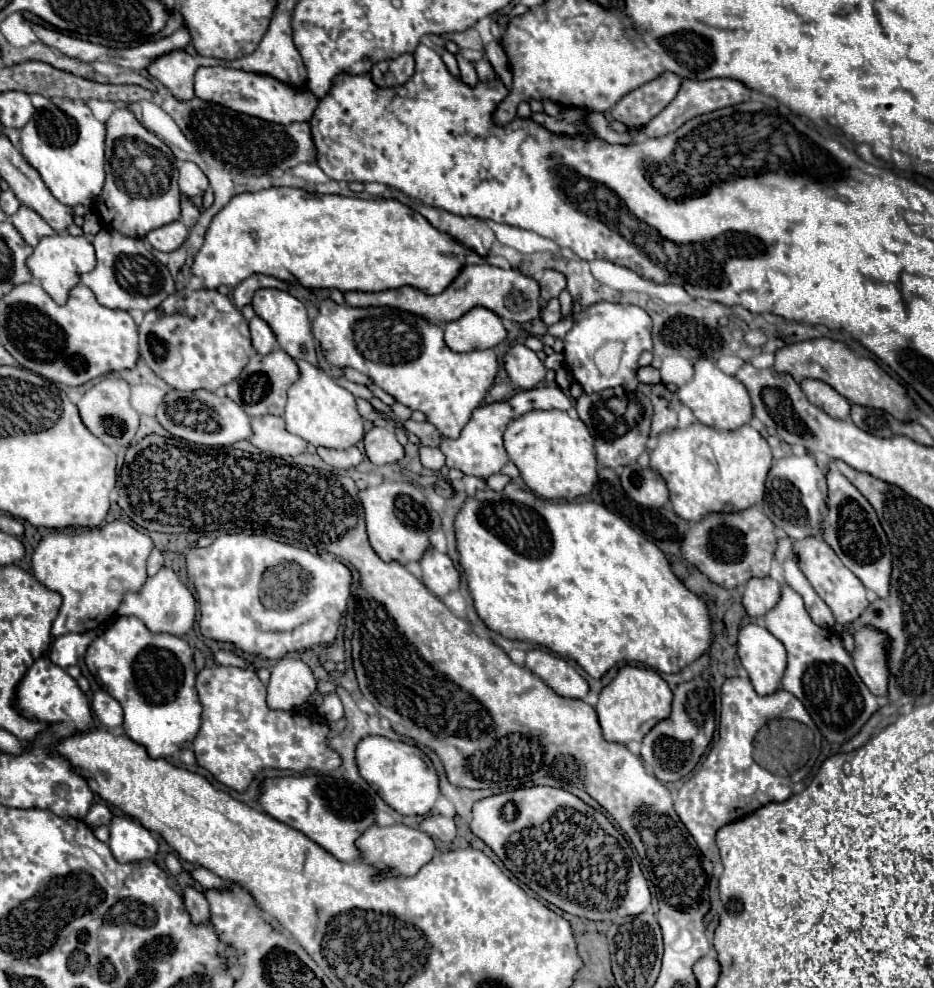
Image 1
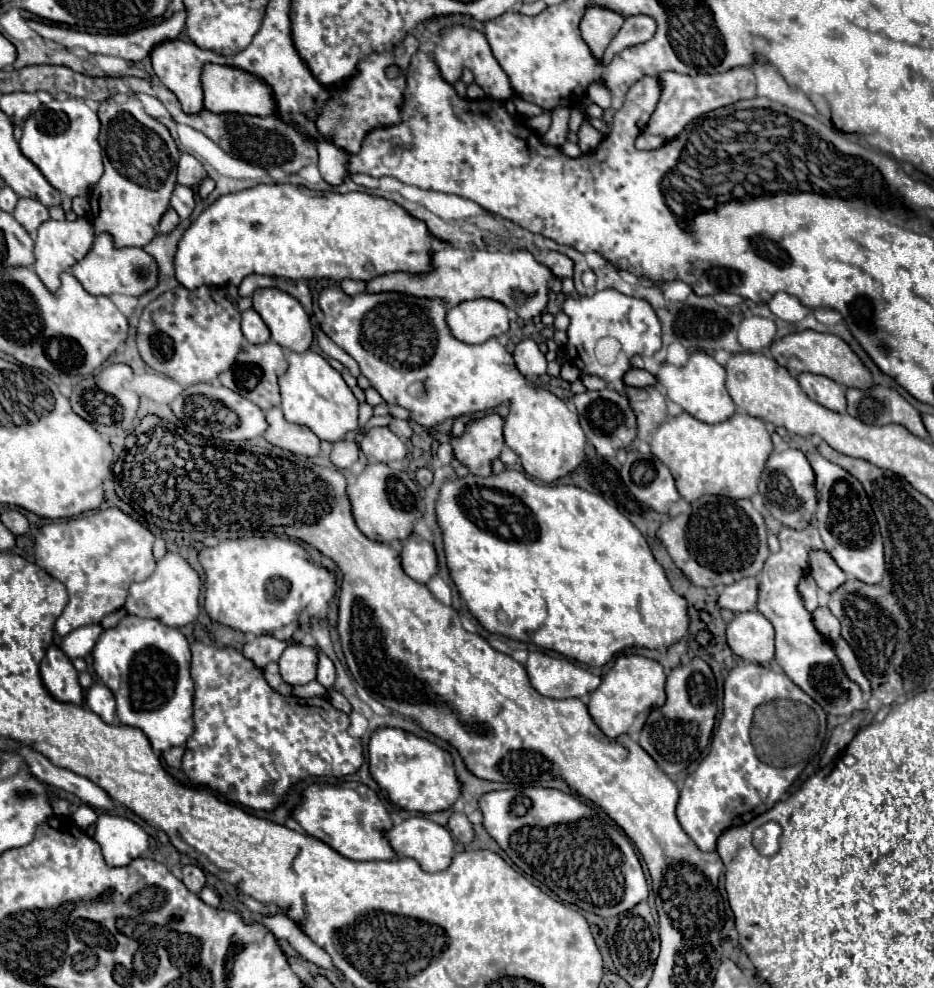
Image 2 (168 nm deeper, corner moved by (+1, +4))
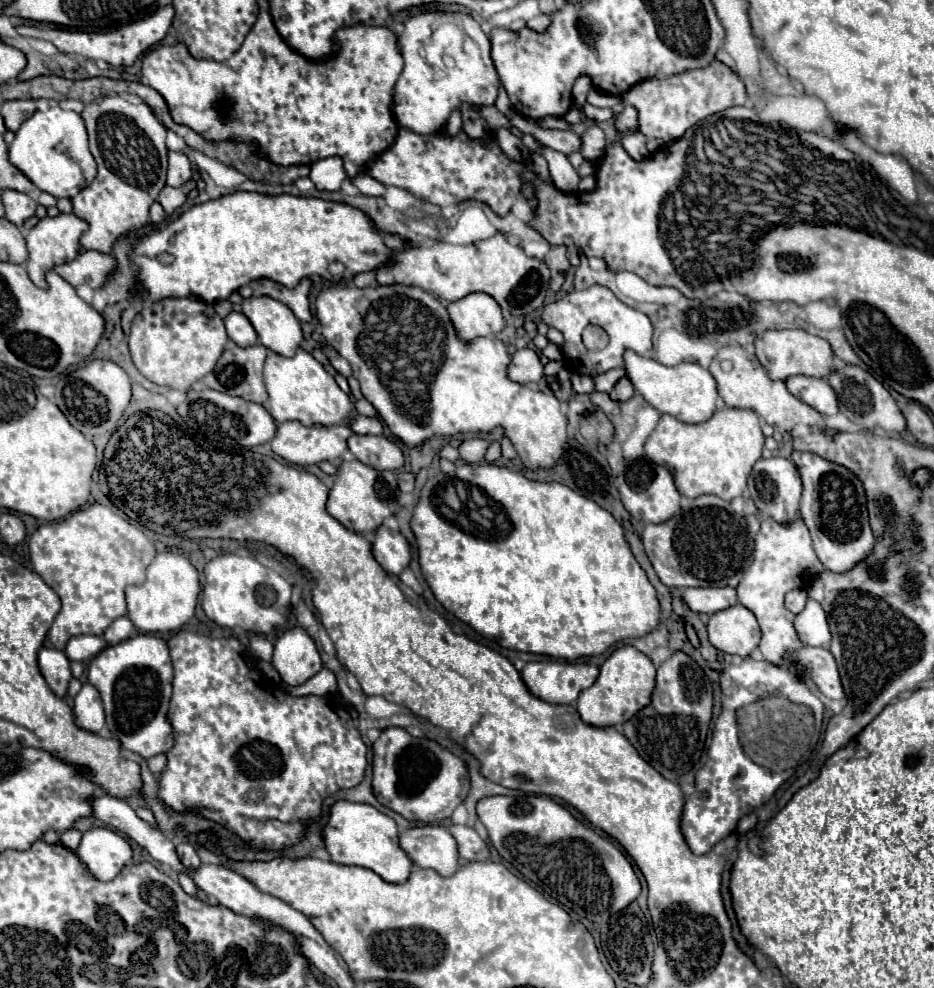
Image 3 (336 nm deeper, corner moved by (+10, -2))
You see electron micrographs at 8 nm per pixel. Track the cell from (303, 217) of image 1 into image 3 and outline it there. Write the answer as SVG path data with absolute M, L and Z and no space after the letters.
M234 192L218 200L192 206L166 228L156 230L152 236L144 236L134 246L130 260L140 270L140 286L148 292L150 300L198 296L208 304L226 300L240 286L258 278L274 280L286 288L294 288L302 278L312 274L330 280L328 264L334 260L346 266L346 278L394 264L392 250L386 246L384 234L374 226L370 216L358 208L344 202L324 202L290 194L268 196L258 192Z

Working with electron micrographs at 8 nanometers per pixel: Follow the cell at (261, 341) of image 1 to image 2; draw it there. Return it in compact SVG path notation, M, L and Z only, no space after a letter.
M249 308L241 314L241 330L251 344L263 344L263 342L269 342L269 338L271 338L269 328L265 326L261 316L253 308Z

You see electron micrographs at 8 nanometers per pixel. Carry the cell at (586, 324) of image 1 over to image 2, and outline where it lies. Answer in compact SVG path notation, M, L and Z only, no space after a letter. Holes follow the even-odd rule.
M601 290L593 296L579 296L579 298L567 298L563 302L563 312L569 316L571 324L567 328L569 342L565 346L565 356L571 360L583 374L595 374L603 378L605 382L617 382L623 378L623 374L631 368L629 360L635 354L641 356L653 356L661 348L661 324L651 308L649 302L625 296L617 290ZM613 336L621 340L621 354L617 356L617 362L611 366L601 366L595 358L595 344L597 340Z

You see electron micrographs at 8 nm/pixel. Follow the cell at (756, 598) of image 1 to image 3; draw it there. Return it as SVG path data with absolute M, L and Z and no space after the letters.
M724 586L724 588L686 588L684 600L690 606L690 610L694 610L698 614L708 614L708 616L738 604L736 590L730 586Z

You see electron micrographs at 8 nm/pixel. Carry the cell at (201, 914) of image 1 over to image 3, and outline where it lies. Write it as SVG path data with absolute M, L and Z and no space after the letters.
M180 842L176 846L176 854L180 858L180 862L188 868L188 870L196 870L200 866L200 856L196 852L196 848L190 842Z

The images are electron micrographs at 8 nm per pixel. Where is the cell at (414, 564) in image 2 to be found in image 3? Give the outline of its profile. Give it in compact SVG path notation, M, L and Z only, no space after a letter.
M380 526L376 530L372 554L386 572L396 574L396 576L404 572L412 560L412 550L410 550L408 540L400 532L388 530L386 526Z

